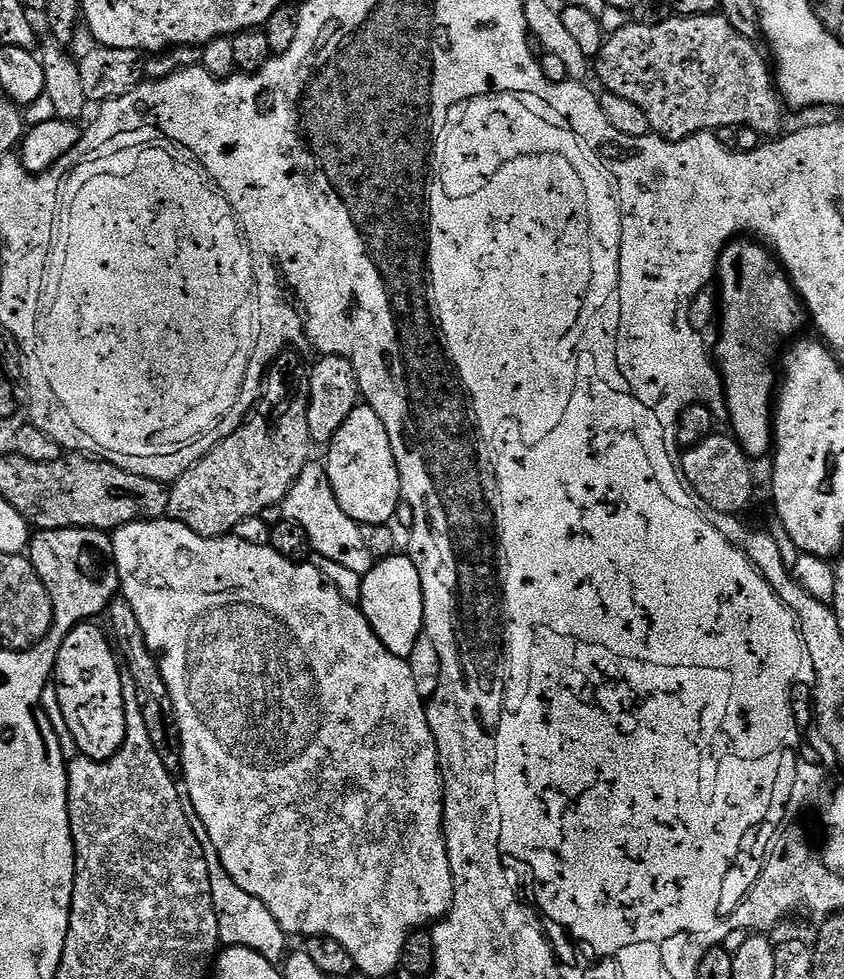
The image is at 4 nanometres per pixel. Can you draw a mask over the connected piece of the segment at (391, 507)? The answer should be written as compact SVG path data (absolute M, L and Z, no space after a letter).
M357 406L342 422L334 434L332 443L327 445L326 467L334 498L349 518L359 525L387 525L399 508L402 508L400 475L394 462L394 450L390 450L390 434L382 426L382 418L367 406Z

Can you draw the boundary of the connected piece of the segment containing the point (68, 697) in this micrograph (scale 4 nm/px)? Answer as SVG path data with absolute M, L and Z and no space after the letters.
M85 622L78 625L62 642L62 650L58 654L56 671L54 673L54 688L56 684L56 704L60 707L60 716L76 743L76 748L85 760L108 760L122 746L126 738L126 710L122 698L122 668L118 663L117 653L110 643L110 636L99 623Z

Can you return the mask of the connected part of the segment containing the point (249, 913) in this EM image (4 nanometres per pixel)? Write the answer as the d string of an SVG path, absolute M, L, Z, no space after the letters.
M185 802L182 811L186 813L186 818L190 822L190 830L194 830L194 838L198 838L202 846L202 854L206 858L206 870L210 870L210 890L214 898L214 910L218 914L221 945L229 948L249 948L262 954L262 958L267 960L283 961L286 956L286 951L284 952L286 934L282 926L278 926L274 914L270 914L270 910L266 910L266 906L258 902L258 898L246 894L246 890L242 890L242 886L238 886L238 882L234 882L234 878L226 874L226 866L222 866L222 858L218 858L218 850L214 850L214 842L210 842L210 834L206 834L206 825L202 822L202 818L198 818L198 810L194 810L192 804Z

